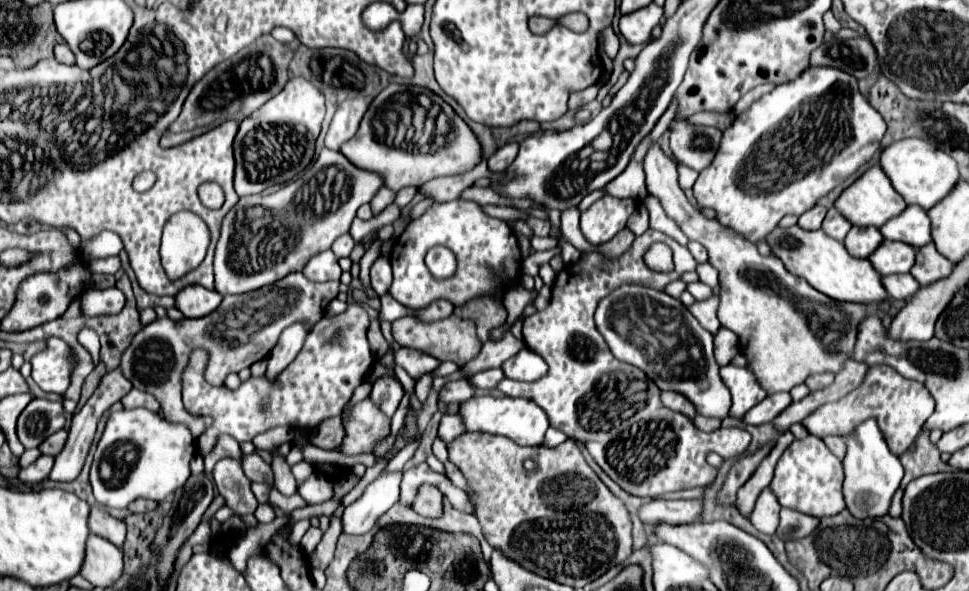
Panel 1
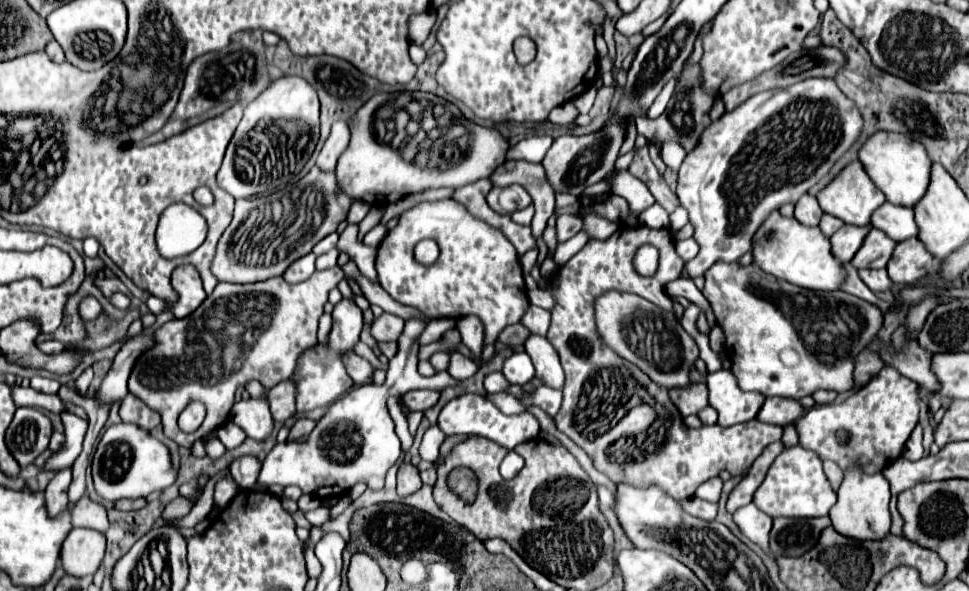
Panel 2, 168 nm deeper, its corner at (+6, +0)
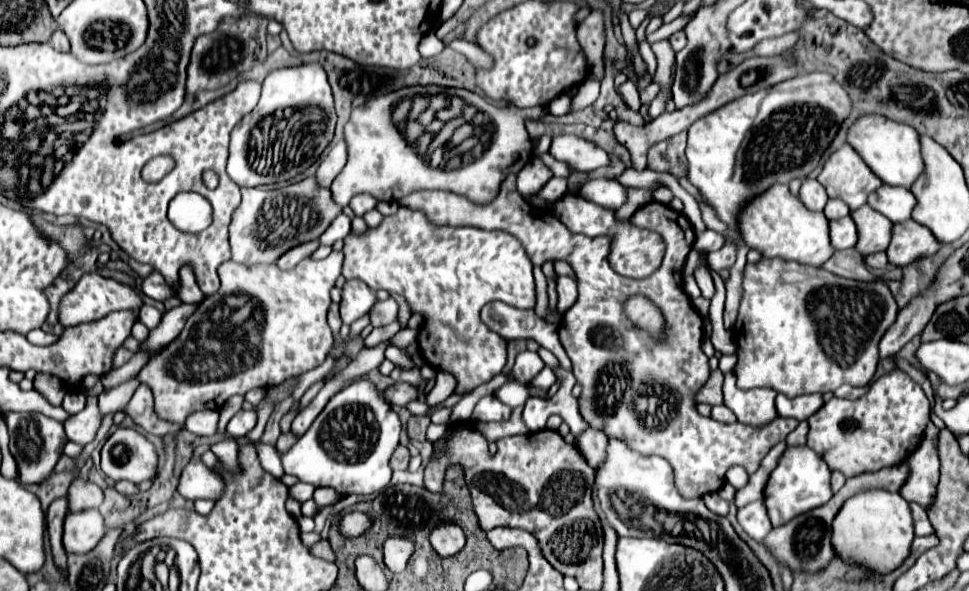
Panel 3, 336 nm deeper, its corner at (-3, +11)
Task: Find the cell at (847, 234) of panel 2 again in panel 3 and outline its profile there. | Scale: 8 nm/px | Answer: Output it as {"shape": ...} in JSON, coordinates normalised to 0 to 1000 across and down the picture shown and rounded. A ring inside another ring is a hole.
{"shape":[[[878,364],[866,371],[866,374],[858,374],[858,415],[860,421],[876,421],[882,415],[884,408],[884,381],[880,374]]]}

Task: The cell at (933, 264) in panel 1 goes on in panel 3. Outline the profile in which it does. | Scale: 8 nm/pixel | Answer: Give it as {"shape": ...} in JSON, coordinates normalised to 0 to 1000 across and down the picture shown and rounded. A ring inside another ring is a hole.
{"shape":[[[938,371],[934,377],[922,381],[922,404],[915,421],[917,445],[926,452],[936,452],[944,445],[946,438],[961,435],[971,421],[971,411],[965,404],[965,398],[946,374]]]}

